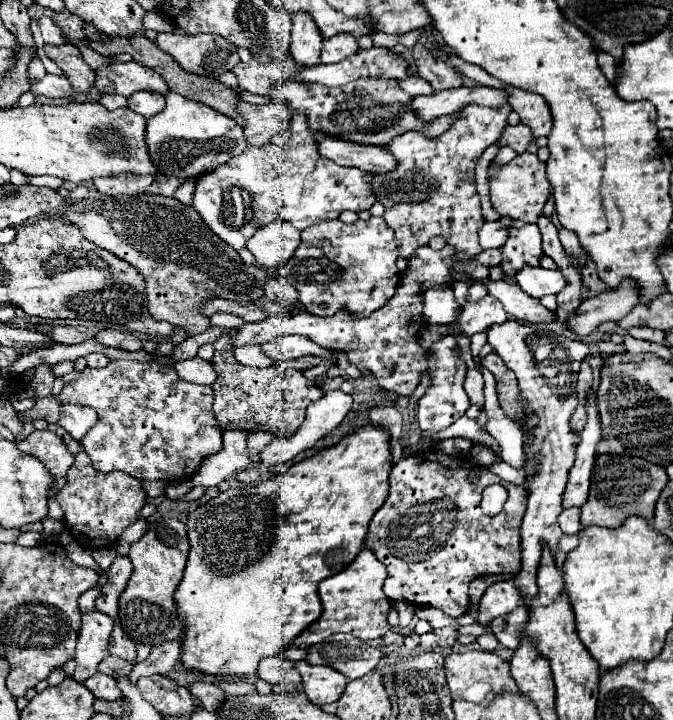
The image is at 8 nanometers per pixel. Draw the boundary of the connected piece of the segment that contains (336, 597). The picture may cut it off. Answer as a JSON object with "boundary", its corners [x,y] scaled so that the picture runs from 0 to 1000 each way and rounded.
{"boundary":[[[538,760],[538,765],[529,771],[529,776],[505,793],[502,799],[493,799],[481,804],[473,813],[473,826],[478,835],[478,854],[470,865],[458,868],[440,888],[440,899],[461,899],[467,893],[475,893],[487,888],[496,879],[523,879],[526,885],[538,890],[553,890],[562,885],[571,885],[579,874],[574,863],[574,851],[579,849],[579,832],[571,826],[568,813],[574,804],[574,788],[547,765],[547,760]]]}

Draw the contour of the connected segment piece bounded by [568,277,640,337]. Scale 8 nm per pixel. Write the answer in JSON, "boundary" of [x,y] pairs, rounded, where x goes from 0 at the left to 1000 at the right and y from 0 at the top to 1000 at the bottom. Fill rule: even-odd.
{"boundary":[[[930,385],[915,401],[895,404],[865,418],[844,454],[862,468],[877,465],[897,446],[921,446],[948,421],[951,421],[951,399],[942,388]]]}

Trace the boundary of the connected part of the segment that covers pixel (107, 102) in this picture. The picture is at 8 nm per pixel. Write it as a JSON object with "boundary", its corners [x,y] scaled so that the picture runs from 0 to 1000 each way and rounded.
{"boundary":[[[152,132],[152,138],[149,138],[149,143],[158,149],[158,151],[175,151],[175,149],[187,149],[187,135],[181,135],[181,132]]]}

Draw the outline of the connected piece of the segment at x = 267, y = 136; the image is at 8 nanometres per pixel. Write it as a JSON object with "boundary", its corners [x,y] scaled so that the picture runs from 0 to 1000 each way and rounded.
{"boundary":[[[401,140],[392,146],[374,146],[374,143],[357,143],[354,154],[360,157],[366,174],[363,188],[371,201],[395,201],[401,193],[431,174],[431,154],[422,140]]]}

